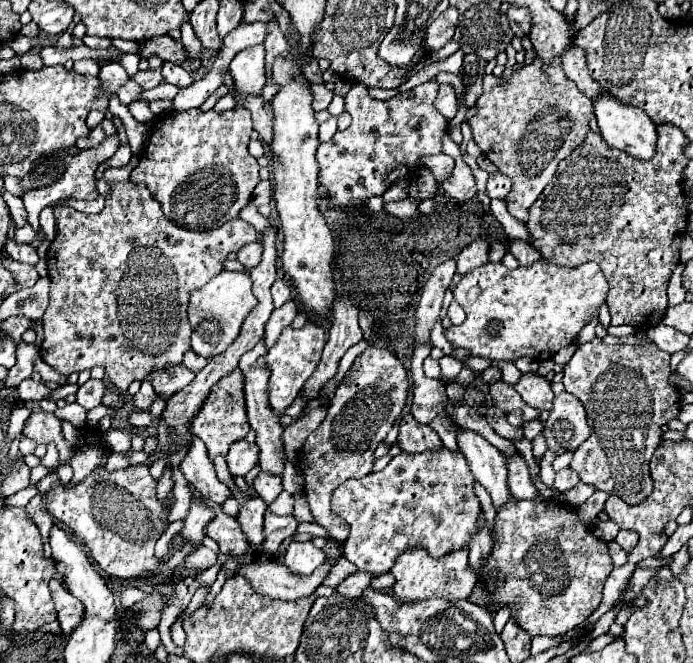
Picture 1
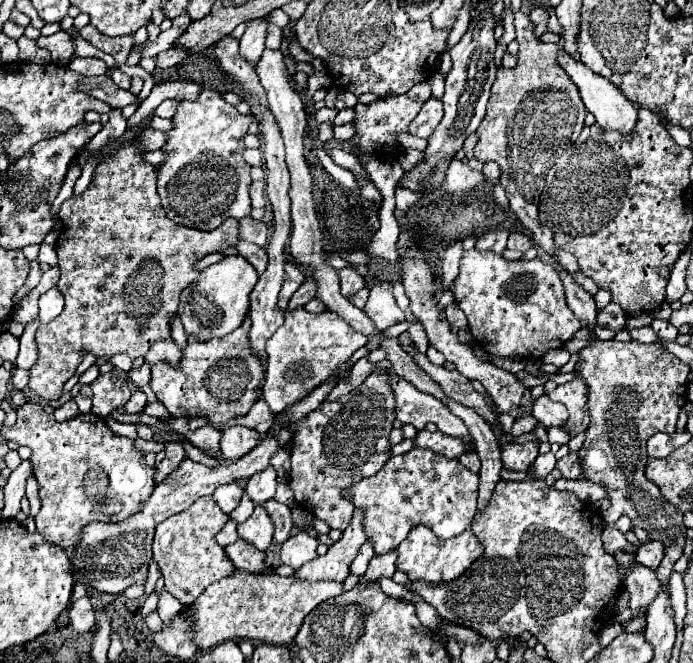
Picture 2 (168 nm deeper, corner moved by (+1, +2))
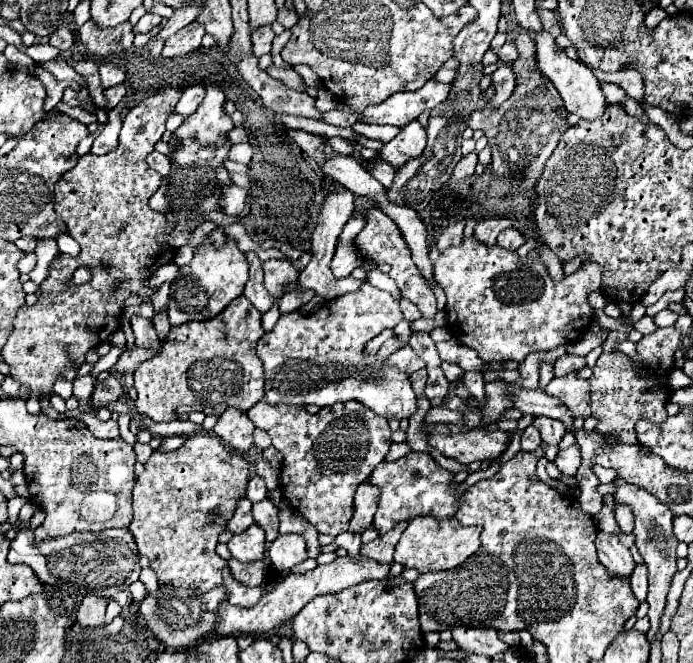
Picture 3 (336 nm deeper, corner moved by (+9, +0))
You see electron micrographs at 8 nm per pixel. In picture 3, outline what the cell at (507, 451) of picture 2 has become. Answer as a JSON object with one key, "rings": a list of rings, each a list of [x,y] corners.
{"rings":[[[528,426],[522,434],[522,450],[536,450],[540,444],[540,430],[536,426]]]}

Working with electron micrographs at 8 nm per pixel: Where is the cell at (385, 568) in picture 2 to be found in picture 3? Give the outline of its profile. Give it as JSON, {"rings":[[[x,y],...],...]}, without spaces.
{"rings":[[[400,522],[396,524],[390,532],[386,532],[384,536],[378,536],[376,540],[362,544],[360,546],[360,554],[368,556],[368,558],[376,558],[378,562],[392,562],[392,554],[394,554],[394,546],[398,544],[402,532],[406,530],[408,522]]]}

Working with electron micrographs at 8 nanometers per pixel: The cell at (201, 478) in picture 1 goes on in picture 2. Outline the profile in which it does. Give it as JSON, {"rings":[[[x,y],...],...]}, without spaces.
{"rings":[[[224,484],[224,486],[218,486],[216,488],[216,492],[212,494],[212,498],[214,498],[214,502],[222,508],[222,512],[226,512],[226,514],[230,514],[236,506],[238,506],[238,502],[240,502],[240,498],[242,498],[242,494],[244,494],[244,490],[238,486],[238,484]]]}

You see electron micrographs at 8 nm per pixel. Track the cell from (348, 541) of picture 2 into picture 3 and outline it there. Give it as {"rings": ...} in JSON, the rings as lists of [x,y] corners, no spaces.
{"rings":[[[370,478],[358,486],[354,496],[354,518],[350,520],[350,532],[364,532],[372,526],[372,518],[378,508],[378,498],[380,488],[374,486]]]}

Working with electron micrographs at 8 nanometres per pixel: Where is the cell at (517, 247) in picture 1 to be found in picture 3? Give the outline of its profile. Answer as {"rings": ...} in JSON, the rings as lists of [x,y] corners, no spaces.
{"rings":[[[508,228],[508,230],[498,234],[498,246],[506,248],[506,250],[518,250],[524,242],[526,242],[524,234],[516,228]]]}

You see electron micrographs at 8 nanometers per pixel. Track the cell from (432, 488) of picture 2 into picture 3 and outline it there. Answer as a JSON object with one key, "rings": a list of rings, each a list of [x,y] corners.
{"rings":[[[410,452],[408,456],[396,462],[382,462],[372,472],[372,482],[376,482],[376,486],[380,486],[382,490],[378,512],[374,518],[374,528],[380,534],[386,534],[388,530],[392,530],[392,526],[396,526],[396,522],[412,520],[420,514],[432,514],[436,518],[454,518],[456,500],[460,500],[460,496],[454,494],[456,486],[452,486],[450,480],[452,480],[452,474],[440,468],[430,458],[430,454]]]}

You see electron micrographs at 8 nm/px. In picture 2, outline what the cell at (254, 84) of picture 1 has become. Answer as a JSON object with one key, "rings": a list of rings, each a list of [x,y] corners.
{"rings":[[[252,20],[240,38],[240,56],[250,64],[256,66],[262,50],[264,50],[264,38],[266,38],[266,22],[264,20]]]}

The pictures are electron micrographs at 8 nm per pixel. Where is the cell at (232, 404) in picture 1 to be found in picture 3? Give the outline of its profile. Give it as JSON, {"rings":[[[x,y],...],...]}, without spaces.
{"rings":[[[238,296],[232,300],[218,316],[206,318],[202,322],[188,322],[184,326],[170,328],[162,352],[146,362],[142,362],[134,372],[134,386],[138,392],[136,412],[154,422],[172,422],[182,414],[204,412],[206,416],[220,416],[228,406],[238,410],[250,410],[256,402],[264,398],[264,368],[256,354],[256,344],[264,336],[262,314],[248,302],[248,298]]]}

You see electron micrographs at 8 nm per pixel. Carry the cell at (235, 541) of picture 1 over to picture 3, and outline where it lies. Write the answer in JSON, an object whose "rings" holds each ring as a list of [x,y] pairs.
{"rings":[[[230,560],[228,562],[230,570],[232,570],[232,576],[244,584],[244,586],[262,586],[264,578],[266,578],[266,566],[264,562],[248,562],[248,564],[242,564],[238,560]]]}

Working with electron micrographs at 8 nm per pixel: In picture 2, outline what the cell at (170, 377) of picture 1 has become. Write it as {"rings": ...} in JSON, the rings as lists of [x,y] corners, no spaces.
{"rings":[[[160,340],[156,344],[152,344],[152,348],[148,350],[148,354],[144,356],[144,362],[148,366],[154,366],[158,362],[166,362],[170,366],[178,366],[182,360],[182,352],[178,350],[178,346],[174,344],[174,340]]]}

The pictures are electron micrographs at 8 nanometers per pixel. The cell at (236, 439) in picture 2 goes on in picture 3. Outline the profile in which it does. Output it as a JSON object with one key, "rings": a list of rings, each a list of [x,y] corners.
{"rings":[[[228,408],[220,414],[214,434],[222,438],[224,442],[230,444],[232,450],[236,452],[248,452],[252,446],[252,434],[254,434],[254,424],[250,422],[248,414],[236,408]]]}

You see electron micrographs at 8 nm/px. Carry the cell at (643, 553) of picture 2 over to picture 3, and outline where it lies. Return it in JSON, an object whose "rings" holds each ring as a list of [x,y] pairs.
{"rings":[[[644,564],[636,566],[636,570],[630,576],[630,584],[632,584],[632,592],[638,598],[638,602],[644,602],[648,594],[648,572]]]}

